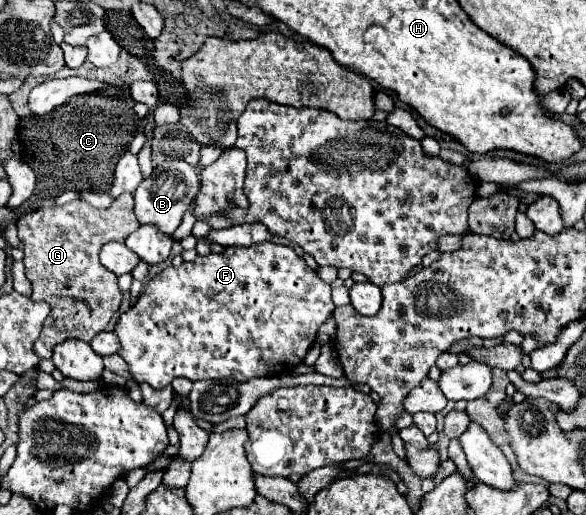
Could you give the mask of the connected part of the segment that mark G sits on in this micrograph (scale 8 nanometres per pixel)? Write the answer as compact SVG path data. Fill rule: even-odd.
M124 193L108 209L96 209L78 199L60 207L42 207L18 219L18 237L24 243L22 261L26 277L32 283L30 297L50 305L50 315L34 343L38 357L52 357L54 347L66 339L90 343L108 327L112 315L120 307L122 293L118 289L118 277L100 265L98 253L100 245L108 241L124 241L140 227L132 209L134 197Z

